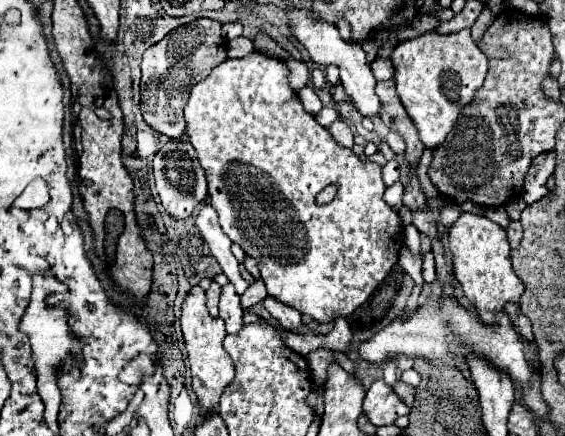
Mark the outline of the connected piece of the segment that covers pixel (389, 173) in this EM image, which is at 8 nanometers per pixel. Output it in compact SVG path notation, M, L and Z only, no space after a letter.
M393 159L393 161L387 161L385 165L383 165L383 181L385 181L385 185L389 187L389 185L393 185L397 179L399 179L399 163Z

